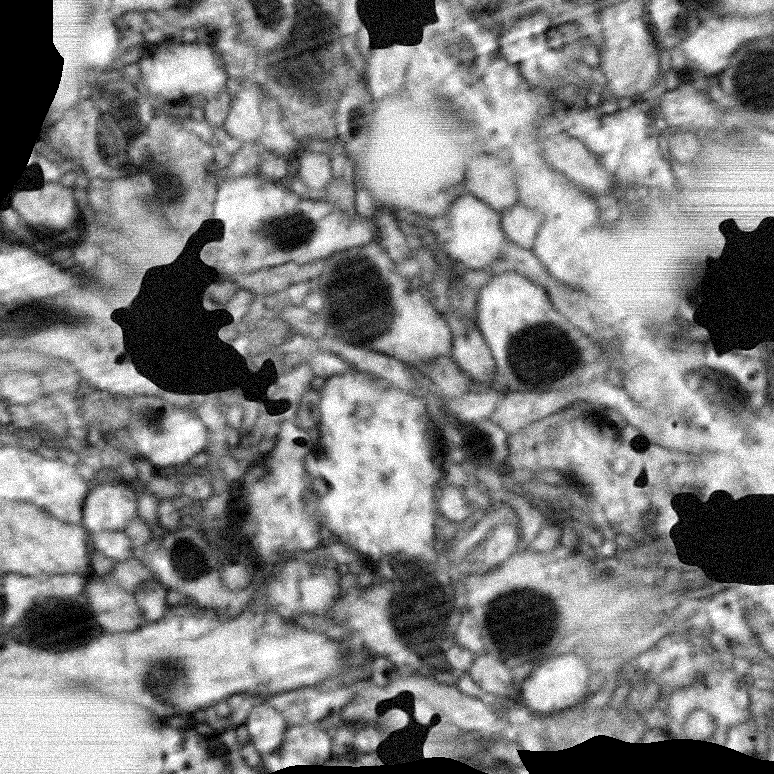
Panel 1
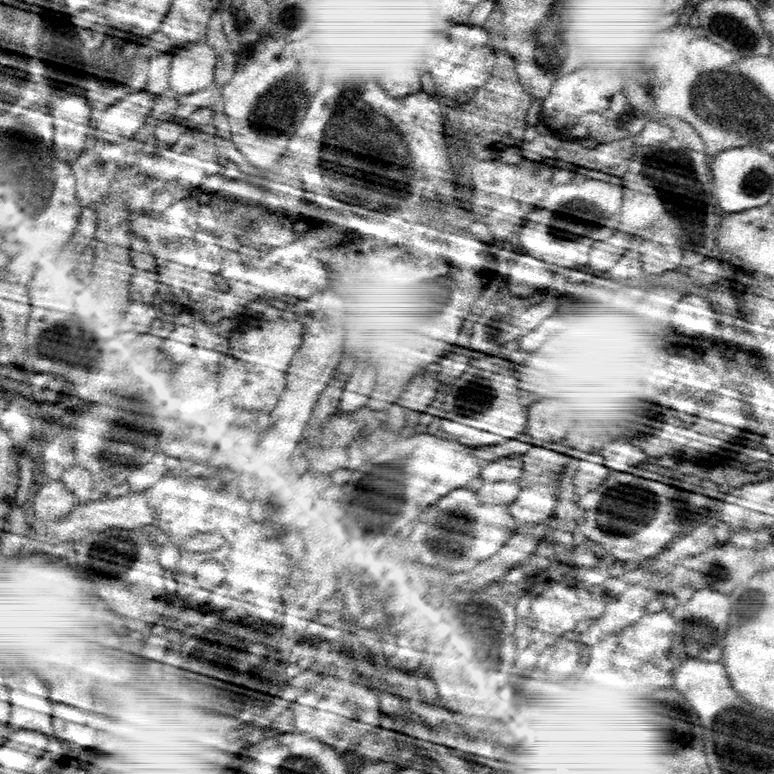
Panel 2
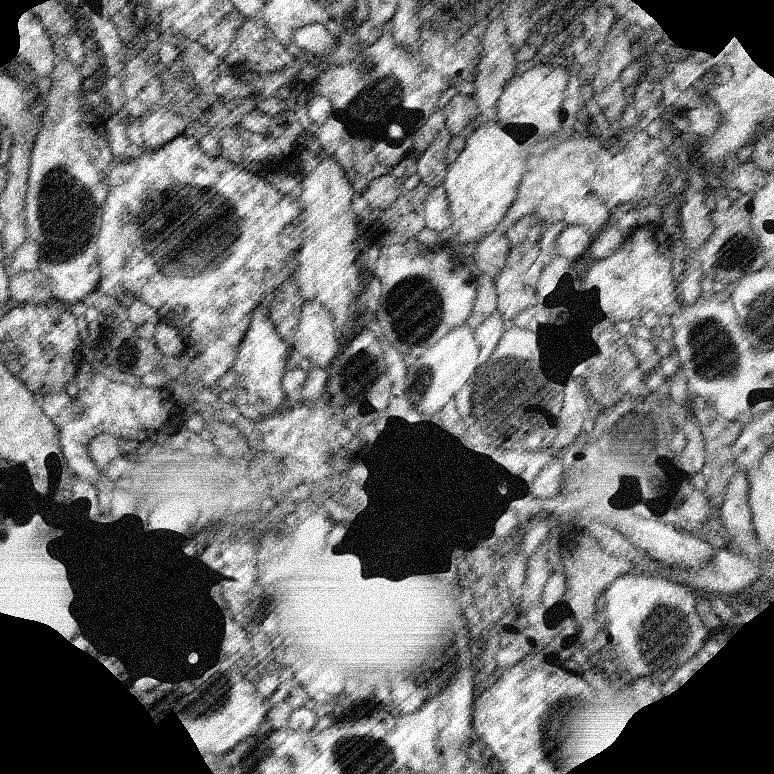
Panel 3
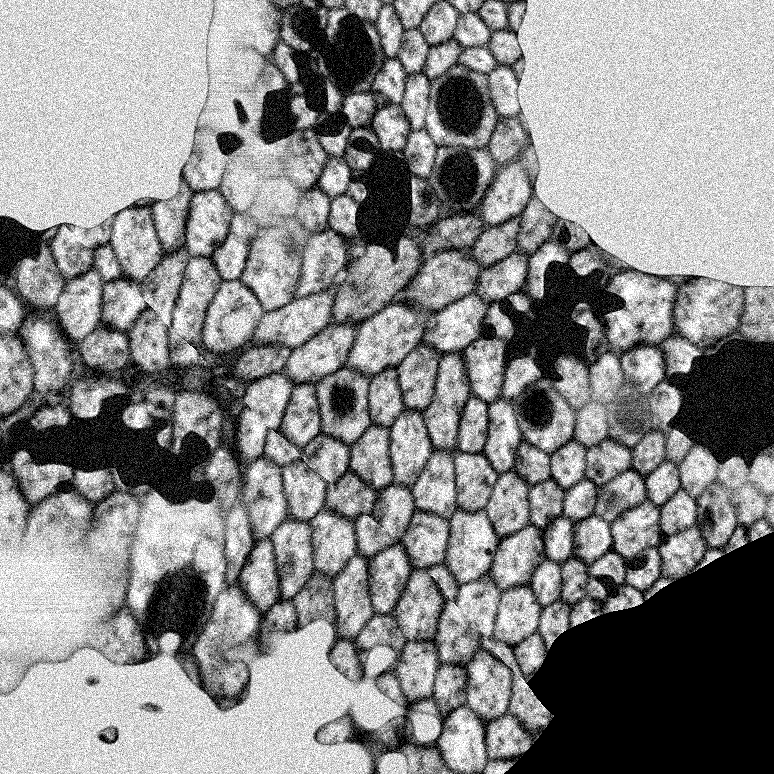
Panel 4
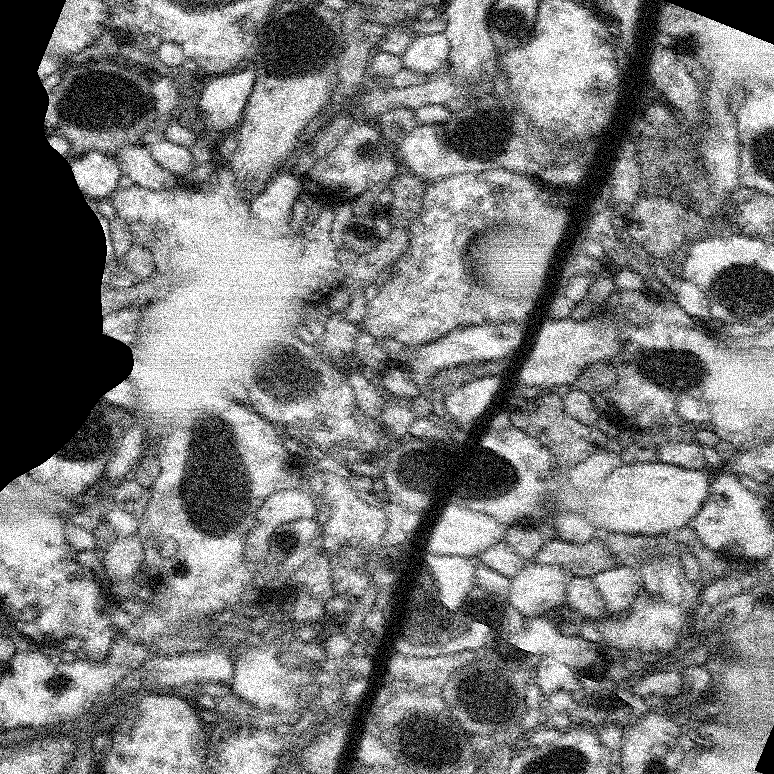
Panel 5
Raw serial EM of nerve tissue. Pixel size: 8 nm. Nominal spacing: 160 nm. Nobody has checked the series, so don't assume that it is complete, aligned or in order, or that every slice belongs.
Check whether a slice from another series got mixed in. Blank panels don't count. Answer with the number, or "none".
4

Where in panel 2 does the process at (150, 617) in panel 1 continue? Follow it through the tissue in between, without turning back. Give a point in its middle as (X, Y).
(121, 119)

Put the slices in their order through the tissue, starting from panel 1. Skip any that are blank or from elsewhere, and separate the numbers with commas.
1, 2, 3, 5

